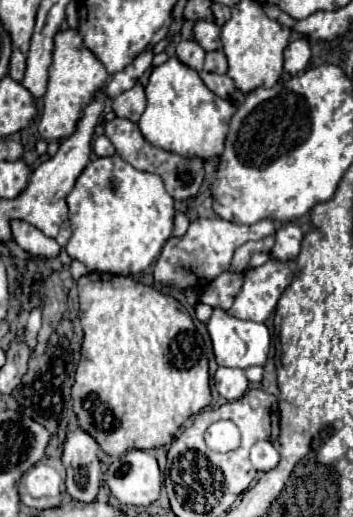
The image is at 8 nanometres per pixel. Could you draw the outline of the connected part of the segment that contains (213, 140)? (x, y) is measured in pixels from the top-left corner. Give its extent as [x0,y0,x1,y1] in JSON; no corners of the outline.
[140,55,236,159]

